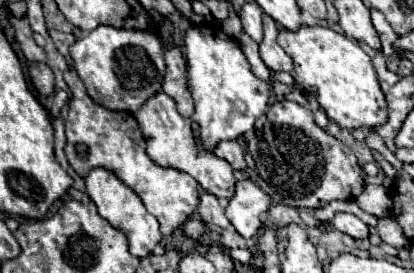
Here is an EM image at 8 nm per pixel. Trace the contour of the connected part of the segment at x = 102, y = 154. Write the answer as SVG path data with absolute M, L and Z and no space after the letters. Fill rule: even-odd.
M69 70L65 72L65 82L71 90L71 108L65 122L65 134L67 134L67 146L65 154L71 162L71 166L77 170L77 174L87 176L91 168L107 168L111 170L119 180L123 180L145 204L145 208L159 220L161 232L169 236L177 226L181 226L199 204L199 184L189 174L175 170L175 168L163 168L155 164L147 152L145 152L145 138L129 112L113 112L99 104L95 104L83 86L83 80L77 76L77 72ZM83 144L87 148L87 154L81 156L75 148Z

